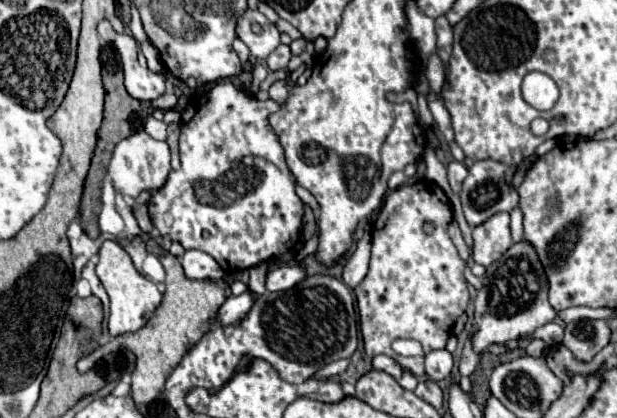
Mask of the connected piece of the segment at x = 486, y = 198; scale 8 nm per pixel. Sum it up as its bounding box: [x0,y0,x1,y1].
[459,160,519,228]

